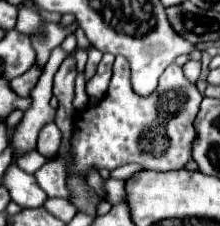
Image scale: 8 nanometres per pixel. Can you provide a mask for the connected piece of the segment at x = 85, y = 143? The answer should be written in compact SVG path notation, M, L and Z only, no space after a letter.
M117 57L113 63L113 77L107 89L107 95L79 111L75 117L75 131L71 137L71 161L61 155L49 159L41 169L35 171L39 187L49 197L64 198L70 201L71 191L67 187L69 175L79 175L87 179L91 169L113 171L125 163L139 163L143 169L153 171L171 171L181 169L191 159L191 143L195 139L193 119L199 111L203 95L193 83L185 79L179 65L169 65L159 79L157 89L151 97L143 99L131 89L129 81L129 63L123 57Z

